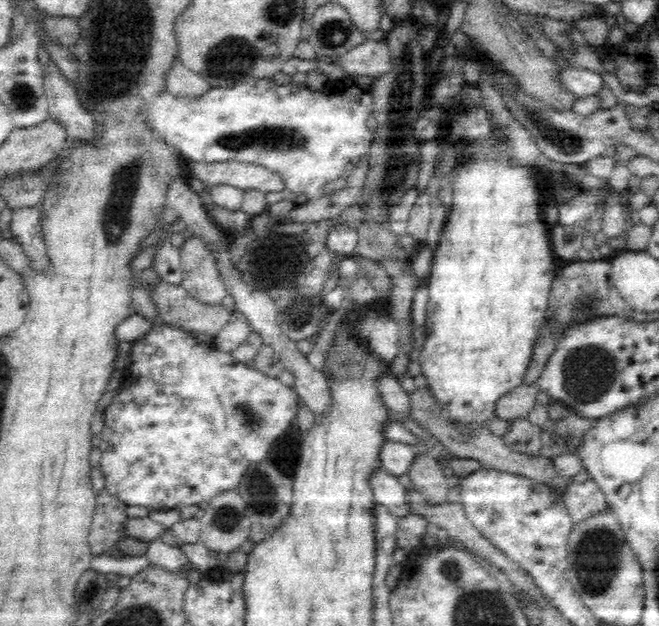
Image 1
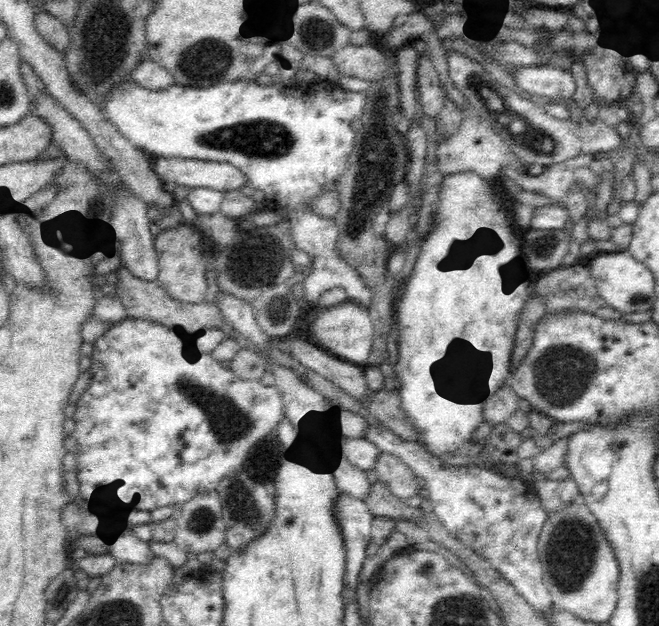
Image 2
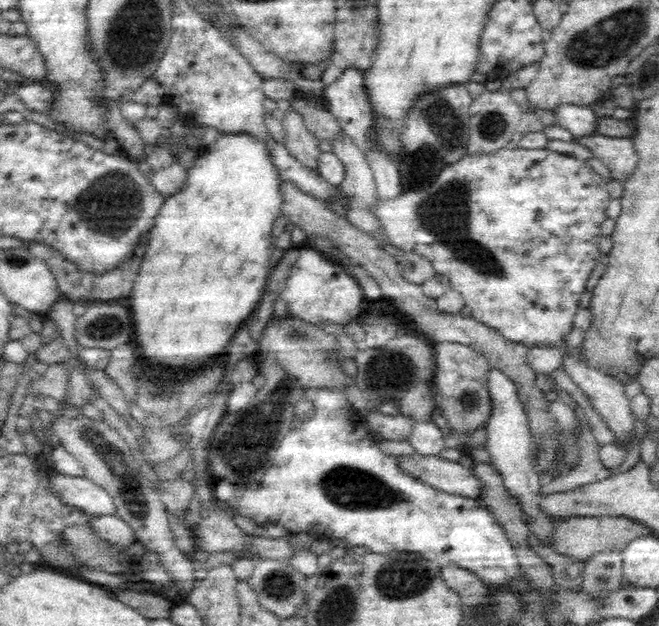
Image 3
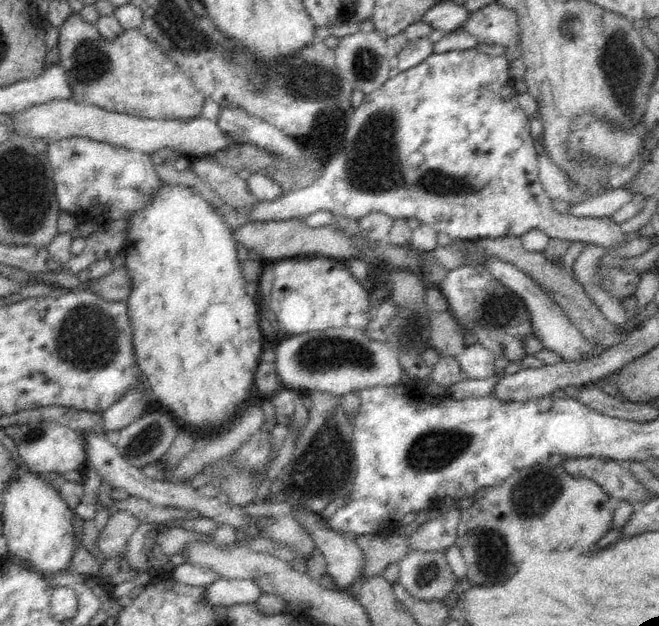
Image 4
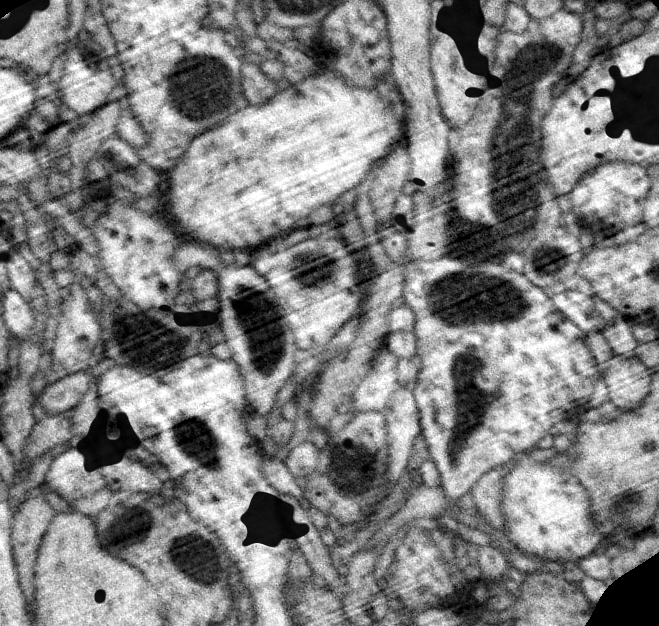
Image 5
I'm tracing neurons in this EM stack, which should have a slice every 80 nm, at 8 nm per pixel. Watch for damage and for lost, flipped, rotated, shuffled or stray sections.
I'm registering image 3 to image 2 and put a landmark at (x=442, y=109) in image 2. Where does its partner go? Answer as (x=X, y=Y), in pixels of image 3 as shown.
(x=175, y=486)

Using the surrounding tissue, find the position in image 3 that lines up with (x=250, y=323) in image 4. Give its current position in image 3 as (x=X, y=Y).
(x=257, y=279)

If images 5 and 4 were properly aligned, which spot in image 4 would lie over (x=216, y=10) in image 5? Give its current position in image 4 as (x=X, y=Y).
(x=22, y=301)

